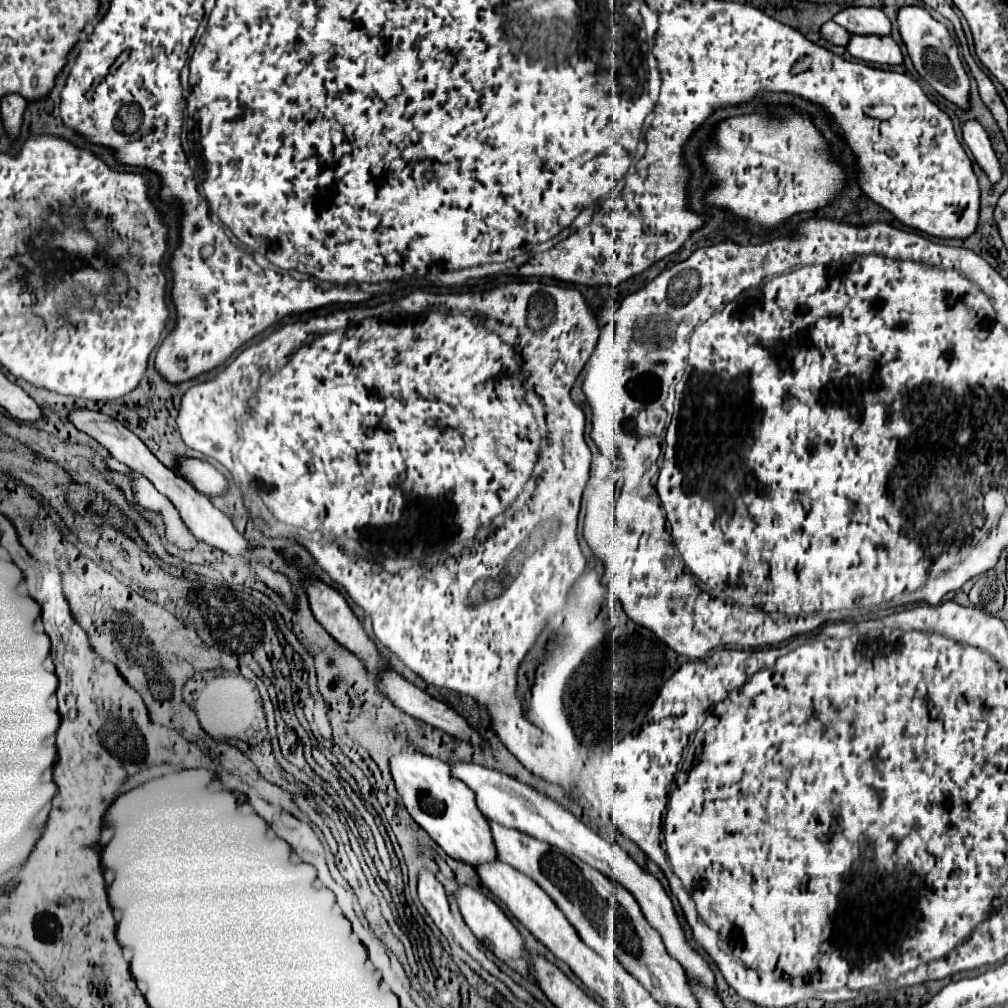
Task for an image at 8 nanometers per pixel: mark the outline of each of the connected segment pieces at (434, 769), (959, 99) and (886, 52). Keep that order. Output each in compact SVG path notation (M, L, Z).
M403 752L391 758L391 774L397 784L397 792L405 802L405 808L413 820L453 858L479 868L481 862L495 862L495 844L487 818L475 806L475 796L465 782L451 774L449 764L425 754Z
M905 6L899 10L899 32L901 32L901 38L905 40L907 44L907 50L909 50L909 56L913 60L913 66L915 70L945 98L949 100L951 104L959 106L961 110L969 112L971 106L971 98L969 98L969 88L971 88L971 82L969 82L969 76L961 64L961 58L959 58L959 52L957 52L957 44L955 40L951 38L949 30L945 28L945 24L937 22L931 18L931 14L925 10L925 8L919 8L919 6Z
M851 36L847 46L849 54L863 62L875 62L885 66L899 66L903 64L903 54L899 44L893 38L881 36Z

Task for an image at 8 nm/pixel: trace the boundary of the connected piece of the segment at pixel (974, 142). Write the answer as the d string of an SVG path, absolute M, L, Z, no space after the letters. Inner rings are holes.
M975 120L965 122L963 124L963 140L969 146L969 150L971 150L973 158L975 158L975 162L979 164L979 168L987 174L987 178L993 184L997 184L1001 180L1003 172L1001 172L999 158L997 158L993 146L991 146L991 140L989 140L985 128Z

